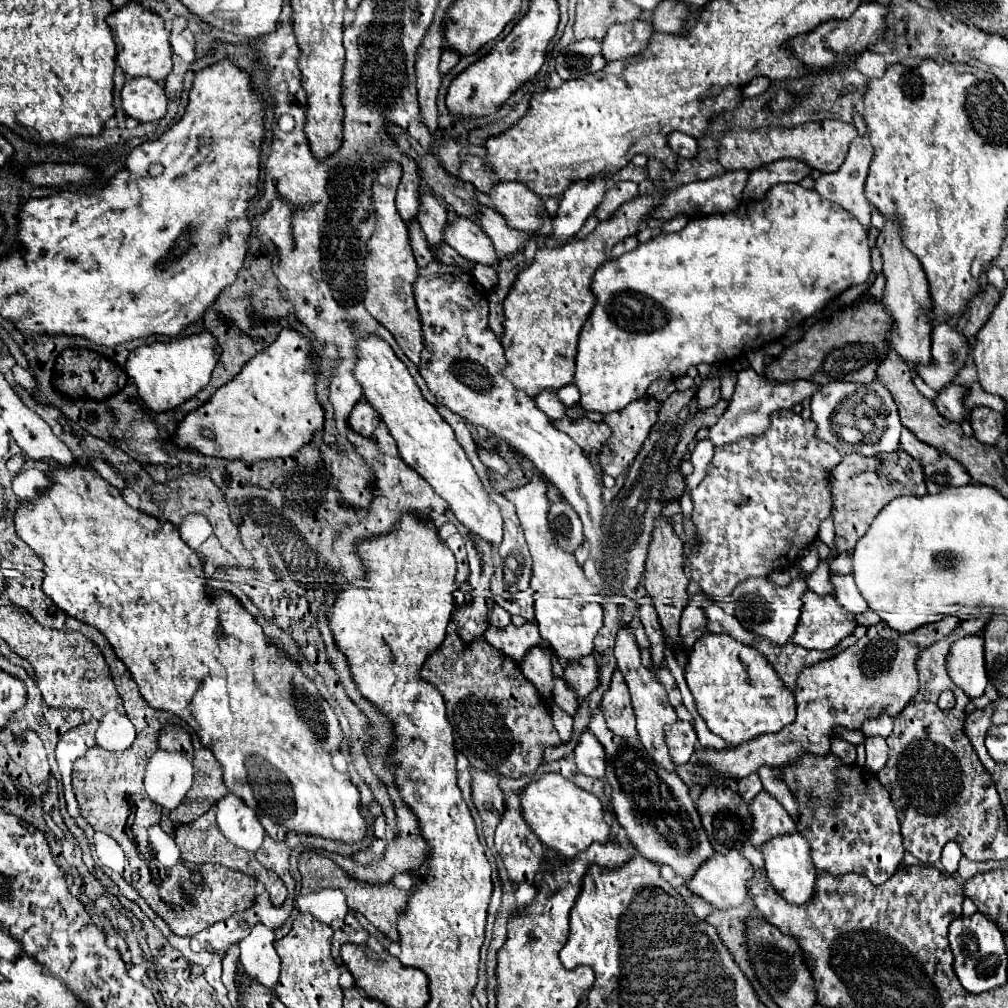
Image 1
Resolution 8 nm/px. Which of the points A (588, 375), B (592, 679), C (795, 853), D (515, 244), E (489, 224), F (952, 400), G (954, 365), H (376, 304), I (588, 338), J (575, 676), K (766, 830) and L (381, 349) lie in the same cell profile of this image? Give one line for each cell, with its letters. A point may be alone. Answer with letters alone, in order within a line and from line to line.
A I
B J
C
D E
F
G
H
K
L

